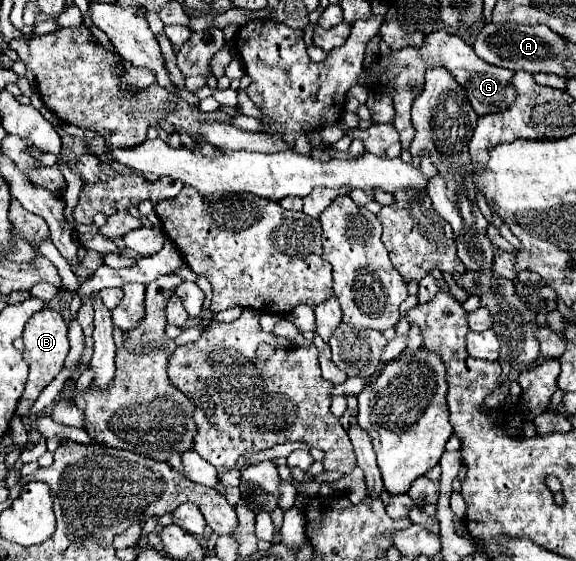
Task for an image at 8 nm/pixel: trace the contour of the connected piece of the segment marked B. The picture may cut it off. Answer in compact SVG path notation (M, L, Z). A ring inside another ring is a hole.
M44 309L36 315L32 315L24 327L22 333L24 339L24 361L30 365L30 375L28 375L28 383L26 383L26 391L24 391L24 399L38 399L38 395L42 393L42 389L60 373L60 369L64 367L64 359L68 355L68 325L62 317L60 311L56 309Z

